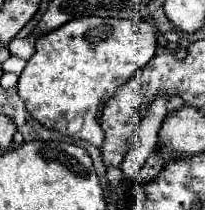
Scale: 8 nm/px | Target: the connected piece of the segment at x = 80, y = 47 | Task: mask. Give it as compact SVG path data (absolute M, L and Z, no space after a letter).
M81 17L73 19L67 25L39 37L35 41L35 53L27 61L23 73L19 75L17 91L19 97L25 101L27 111L47 129L59 131L68 137L75 137L81 141L89 141L97 149L101 149L103 143L103 129L101 129L101 113L105 103L115 95L115 91L125 85L129 79L133 79L137 73L143 71L143 67L151 61L155 55L157 45L157 29L153 27L155 39L129 39L131 33L139 31L151 31L151 23L141 19L103 19L103 17Z

